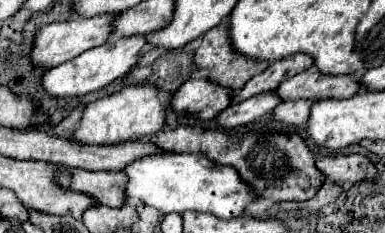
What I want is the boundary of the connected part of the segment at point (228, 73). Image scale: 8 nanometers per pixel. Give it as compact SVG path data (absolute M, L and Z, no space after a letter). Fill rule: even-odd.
M220 23L202 37L194 61L200 69L210 71L210 81L232 87L234 91L240 91L248 79L252 79L256 73L262 73L270 65L268 61L244 57L232 49L228 23Z

